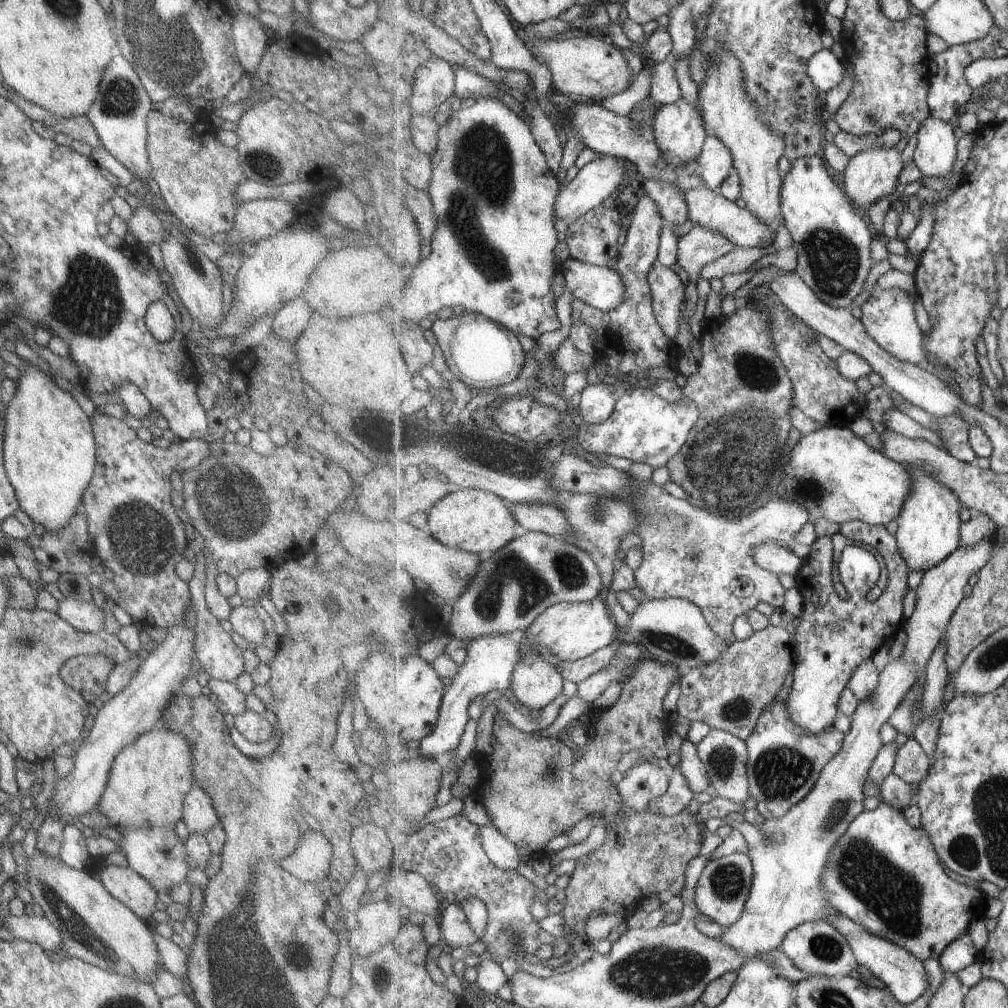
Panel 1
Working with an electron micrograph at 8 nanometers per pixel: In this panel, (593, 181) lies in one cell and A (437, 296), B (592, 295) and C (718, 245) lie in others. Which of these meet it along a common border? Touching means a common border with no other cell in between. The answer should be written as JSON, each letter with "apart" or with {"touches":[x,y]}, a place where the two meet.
{"A":{"touches":[555,203]},"B":"apart","C":"apart"}

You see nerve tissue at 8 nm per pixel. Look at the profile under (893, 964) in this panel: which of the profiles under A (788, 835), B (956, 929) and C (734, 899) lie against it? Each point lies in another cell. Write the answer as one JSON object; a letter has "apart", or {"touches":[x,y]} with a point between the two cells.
{"A":{"touches":[832,917]},"B":{"touches":[882,937]},"C":"apart"}

